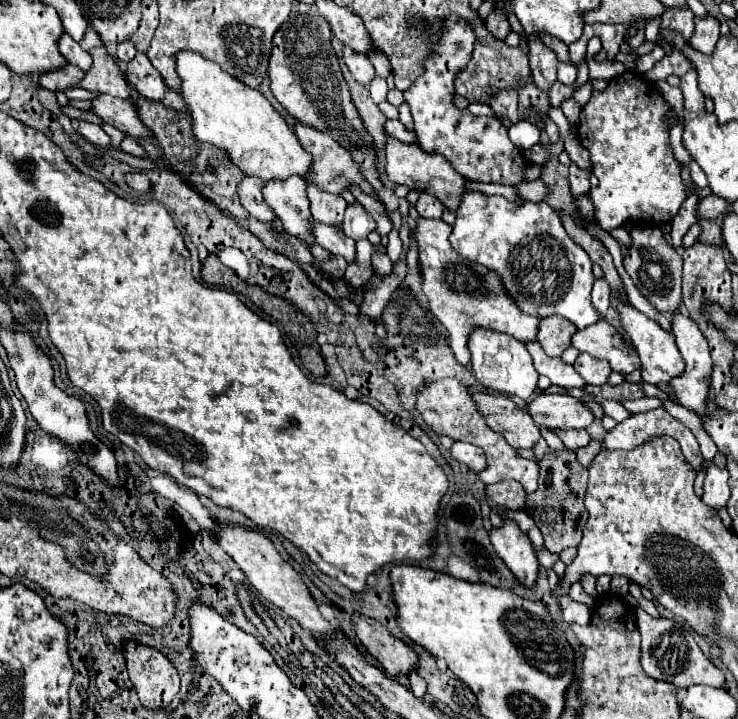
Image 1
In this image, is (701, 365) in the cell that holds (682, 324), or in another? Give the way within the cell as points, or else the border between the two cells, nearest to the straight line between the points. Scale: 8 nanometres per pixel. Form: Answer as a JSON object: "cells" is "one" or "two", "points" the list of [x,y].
{"cells":"one","points":[[690,345]]}

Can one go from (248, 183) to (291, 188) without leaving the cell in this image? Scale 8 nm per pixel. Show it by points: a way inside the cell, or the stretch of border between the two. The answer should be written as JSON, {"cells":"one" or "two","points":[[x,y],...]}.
{"cells":"two","points":[[266,182],[265,186],[263,186],[262,193],[264,194],[265,202],[276,212],[277,219]]}

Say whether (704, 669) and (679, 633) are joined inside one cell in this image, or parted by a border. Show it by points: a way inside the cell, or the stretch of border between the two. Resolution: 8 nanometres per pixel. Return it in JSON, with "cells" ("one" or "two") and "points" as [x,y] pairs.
{"cells":"one","points":[[695,669]]}

